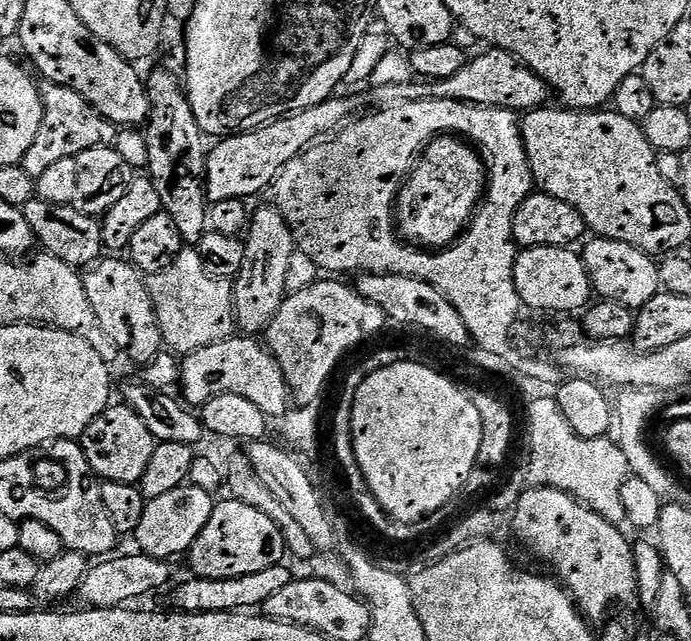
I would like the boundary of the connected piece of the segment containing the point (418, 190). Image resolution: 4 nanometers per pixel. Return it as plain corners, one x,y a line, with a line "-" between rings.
456,134
433,139
394,193
395,227
400,227
416,246
443,246
457,239
481,195
485,172
481,149
471,139

